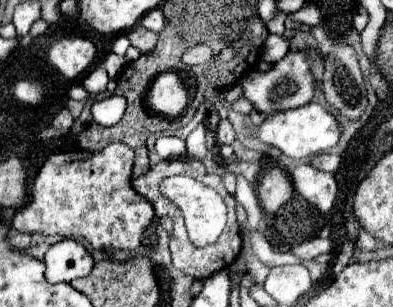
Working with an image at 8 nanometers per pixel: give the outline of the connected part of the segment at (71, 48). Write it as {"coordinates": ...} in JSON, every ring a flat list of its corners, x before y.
{"coordinates":[[63,36,61,40,53,42,47,50,51,64,69,80,75,80,81,72,85,72,93,58,95,46,87,38,77,36]]}

